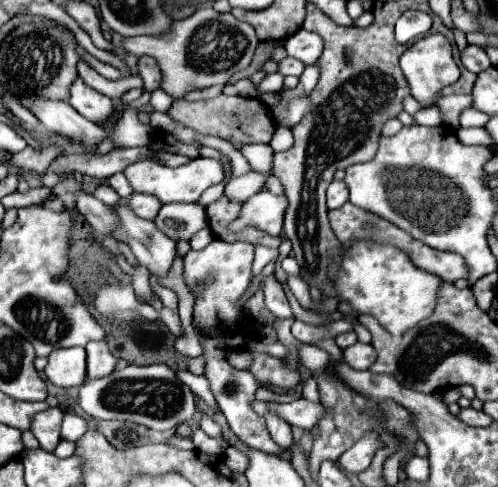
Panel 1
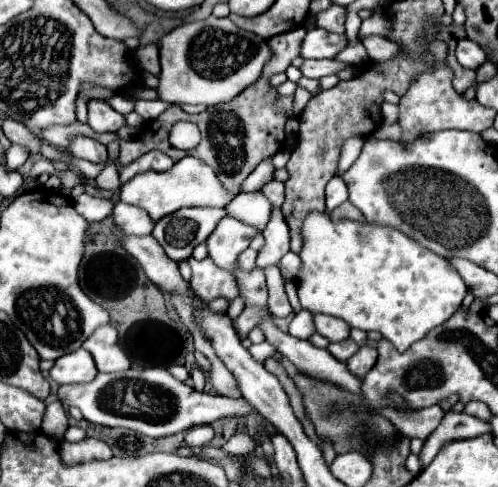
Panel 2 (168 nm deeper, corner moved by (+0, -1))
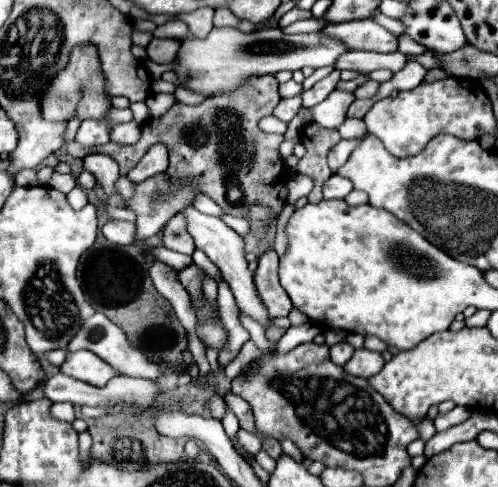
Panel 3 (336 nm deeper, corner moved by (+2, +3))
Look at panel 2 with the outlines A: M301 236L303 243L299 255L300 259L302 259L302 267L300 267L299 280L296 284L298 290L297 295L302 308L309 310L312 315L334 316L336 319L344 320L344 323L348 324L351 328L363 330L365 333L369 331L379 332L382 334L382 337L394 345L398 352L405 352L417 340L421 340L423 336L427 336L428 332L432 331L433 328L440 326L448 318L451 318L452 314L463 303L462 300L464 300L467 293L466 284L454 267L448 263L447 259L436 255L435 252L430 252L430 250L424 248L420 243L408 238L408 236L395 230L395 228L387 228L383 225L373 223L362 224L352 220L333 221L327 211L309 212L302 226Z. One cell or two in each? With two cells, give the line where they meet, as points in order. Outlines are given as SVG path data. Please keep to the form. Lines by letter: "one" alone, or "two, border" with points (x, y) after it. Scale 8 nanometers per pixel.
A: one

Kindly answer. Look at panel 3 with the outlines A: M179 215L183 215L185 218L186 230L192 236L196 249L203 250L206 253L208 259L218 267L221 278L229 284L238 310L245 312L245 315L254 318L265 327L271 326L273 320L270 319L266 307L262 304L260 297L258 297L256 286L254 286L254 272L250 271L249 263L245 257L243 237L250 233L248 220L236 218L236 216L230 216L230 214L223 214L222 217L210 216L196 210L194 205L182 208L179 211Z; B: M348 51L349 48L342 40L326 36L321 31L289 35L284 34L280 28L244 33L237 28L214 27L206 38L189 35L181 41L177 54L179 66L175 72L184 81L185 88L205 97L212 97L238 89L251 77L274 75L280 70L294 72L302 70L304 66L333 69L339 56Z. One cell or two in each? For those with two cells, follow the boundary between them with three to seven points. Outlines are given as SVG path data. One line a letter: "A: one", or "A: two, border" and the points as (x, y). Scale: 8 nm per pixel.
A: two, border (220, 217), (231, 227), (242, 237)
B: one

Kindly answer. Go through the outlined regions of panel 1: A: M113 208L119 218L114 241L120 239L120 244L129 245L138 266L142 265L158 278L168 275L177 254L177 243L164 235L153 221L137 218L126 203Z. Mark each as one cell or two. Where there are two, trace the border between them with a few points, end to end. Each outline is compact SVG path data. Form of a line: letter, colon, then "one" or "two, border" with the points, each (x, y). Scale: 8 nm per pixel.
A: one

